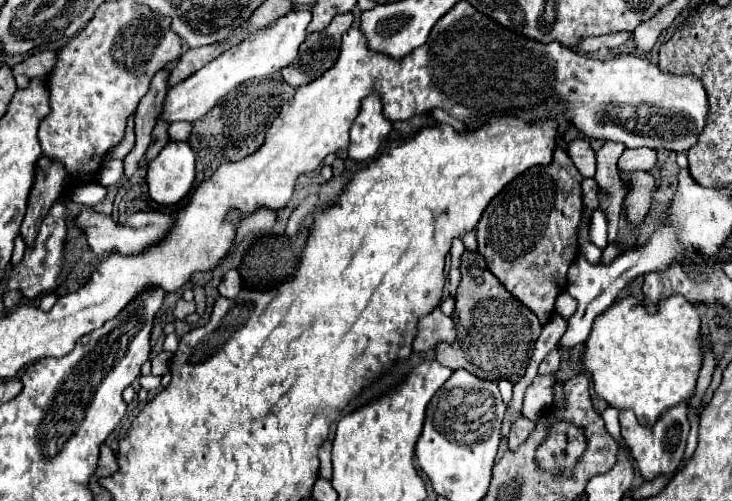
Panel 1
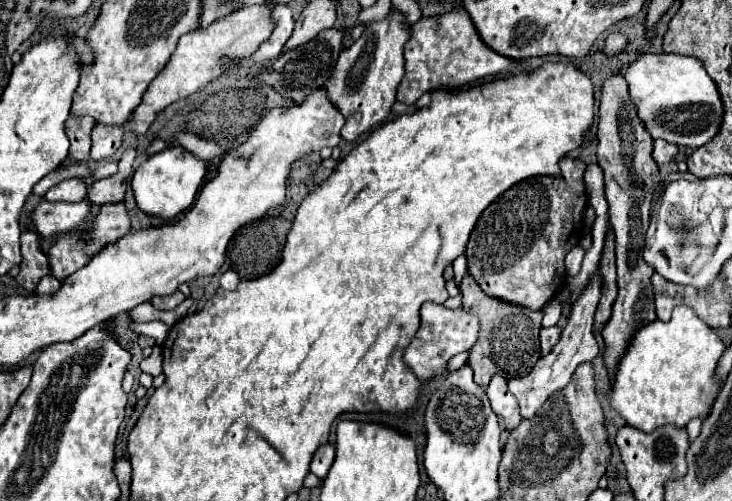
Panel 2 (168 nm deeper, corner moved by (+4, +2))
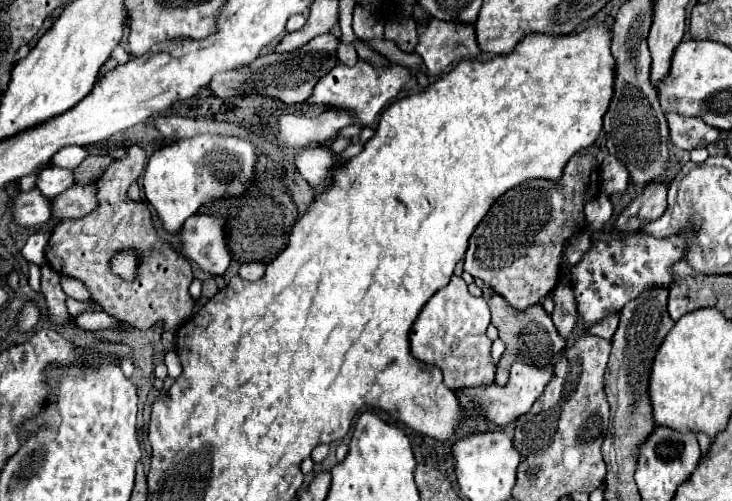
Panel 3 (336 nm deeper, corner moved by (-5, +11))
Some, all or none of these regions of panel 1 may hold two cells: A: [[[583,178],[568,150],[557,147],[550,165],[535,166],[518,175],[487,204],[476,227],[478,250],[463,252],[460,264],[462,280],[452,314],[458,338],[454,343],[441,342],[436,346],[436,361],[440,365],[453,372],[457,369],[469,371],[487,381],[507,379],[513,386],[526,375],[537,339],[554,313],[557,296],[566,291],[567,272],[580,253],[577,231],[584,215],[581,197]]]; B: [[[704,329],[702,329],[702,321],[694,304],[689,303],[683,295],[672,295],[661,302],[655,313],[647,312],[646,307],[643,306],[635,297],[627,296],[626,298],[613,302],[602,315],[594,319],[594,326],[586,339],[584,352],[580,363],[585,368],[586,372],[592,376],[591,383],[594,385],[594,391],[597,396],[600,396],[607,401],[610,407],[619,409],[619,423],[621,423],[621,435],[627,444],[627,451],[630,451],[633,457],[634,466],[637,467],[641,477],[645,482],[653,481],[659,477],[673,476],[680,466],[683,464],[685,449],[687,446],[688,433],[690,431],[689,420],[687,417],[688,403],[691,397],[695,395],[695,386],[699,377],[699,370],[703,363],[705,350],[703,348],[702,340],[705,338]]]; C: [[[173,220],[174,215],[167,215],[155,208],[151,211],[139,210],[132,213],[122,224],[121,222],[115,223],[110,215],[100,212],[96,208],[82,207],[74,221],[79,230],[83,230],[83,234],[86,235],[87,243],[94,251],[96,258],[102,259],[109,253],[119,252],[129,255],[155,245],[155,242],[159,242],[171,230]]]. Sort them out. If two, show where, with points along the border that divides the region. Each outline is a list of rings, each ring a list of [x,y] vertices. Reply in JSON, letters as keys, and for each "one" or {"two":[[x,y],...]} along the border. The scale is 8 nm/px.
{"A":{"two":[[478,250],[487,270],[508,292],[527,306],[543,325]]},"B":{"two":[[687,404],[681,402],[668,409],[651,426],[641,425],[630,409],[620,410]]},"C":"one"}

